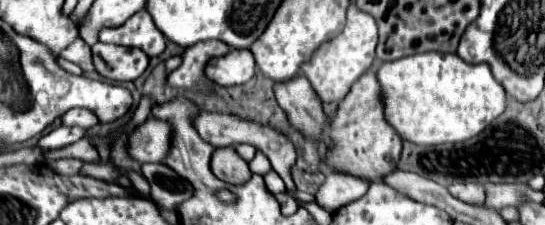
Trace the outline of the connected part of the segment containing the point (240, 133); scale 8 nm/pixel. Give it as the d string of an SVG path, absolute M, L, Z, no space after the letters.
M200 112L194 118L194 126L198 130L198 134L202 136L204 142L208 142L214 148L224 148L224 146L236 146L236 144L252 144L256 150L260 150L272 164L272 168L280 174L280 178L284 180L286 186L294 184L292 176L290 176L290 168L296 162L296 148L292 144L292 140L282 134L280 130L274 130L272 126L260 124L260 122L252 122L252 120L244 120L240 116L232 116L232 114L218 114L218 112Z

